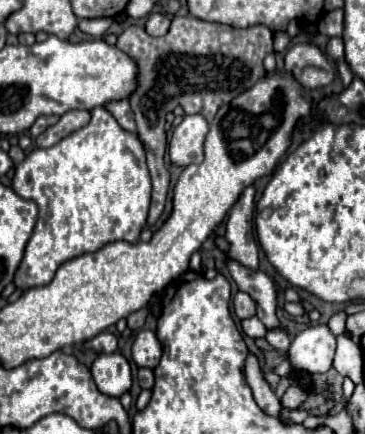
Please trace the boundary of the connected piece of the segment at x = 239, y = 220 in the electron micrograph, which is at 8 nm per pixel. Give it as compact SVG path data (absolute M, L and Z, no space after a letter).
M256 186L244 188L236 204L228 214L226 238L230 242L230 256L240 264L256 270L258 268L258 244L254 238L254 194Z

